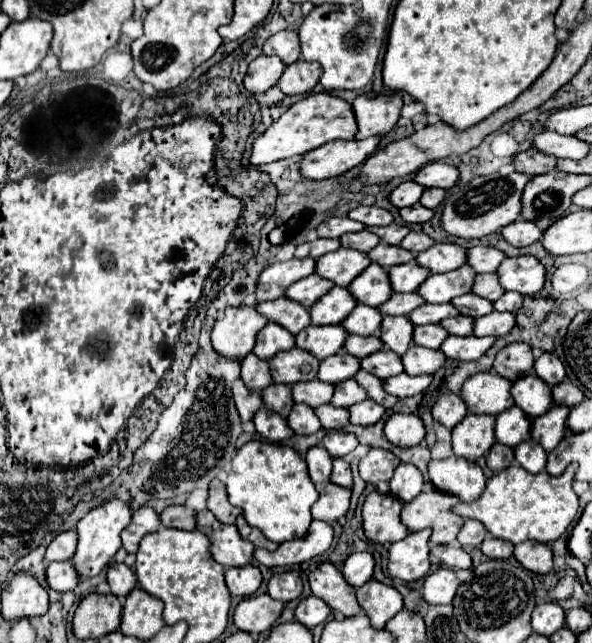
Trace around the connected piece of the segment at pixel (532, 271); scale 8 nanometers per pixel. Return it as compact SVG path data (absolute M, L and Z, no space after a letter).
M522 255L522 257L504 259L496 275L504 291L518 291L522 295L534 295L544 285L546 269L538 259Z

